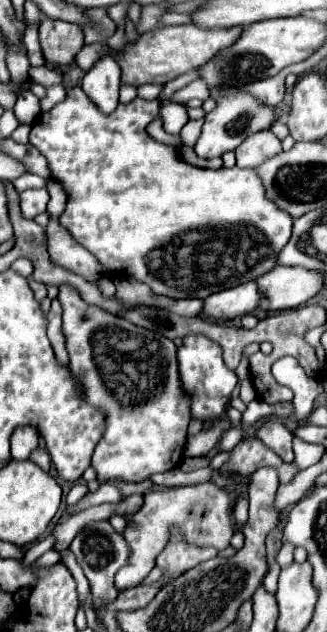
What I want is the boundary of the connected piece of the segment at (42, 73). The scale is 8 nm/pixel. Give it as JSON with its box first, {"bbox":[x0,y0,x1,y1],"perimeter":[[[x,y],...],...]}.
{"bbox":[29,65,63,88],"perimeter":[[[46,65],[30,67],[29,78],[33,83],[41,84],[45,88],[51,85],[63,84],[63,75],[58,71],[49,69]]]}

